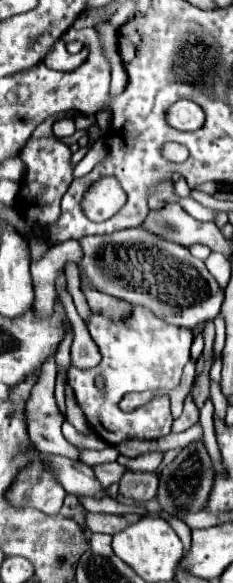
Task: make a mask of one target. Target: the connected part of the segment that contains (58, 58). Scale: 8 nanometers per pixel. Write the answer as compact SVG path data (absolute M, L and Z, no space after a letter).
M60 42L60 44L56 44L56 48L50 52L50 56L44 60L44 64L50 69L68 72L68 70L78 68L78 66L87 59L88 54L89 50L87 47L83 47L77 54L70 54L66 52L64 42Z

